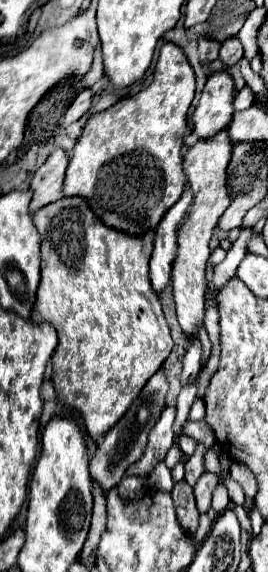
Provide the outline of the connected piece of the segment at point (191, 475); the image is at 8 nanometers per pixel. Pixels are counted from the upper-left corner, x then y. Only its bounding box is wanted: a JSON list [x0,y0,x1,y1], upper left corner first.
[184,443,206,485]

